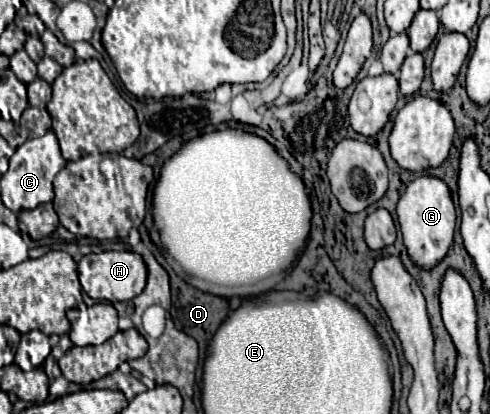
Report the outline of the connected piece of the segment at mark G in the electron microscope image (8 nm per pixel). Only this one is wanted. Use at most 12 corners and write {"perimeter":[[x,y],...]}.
{"perimeter":[[416,177],[396,213],[410,259],[432,269],[452,245],[448,185]]}

